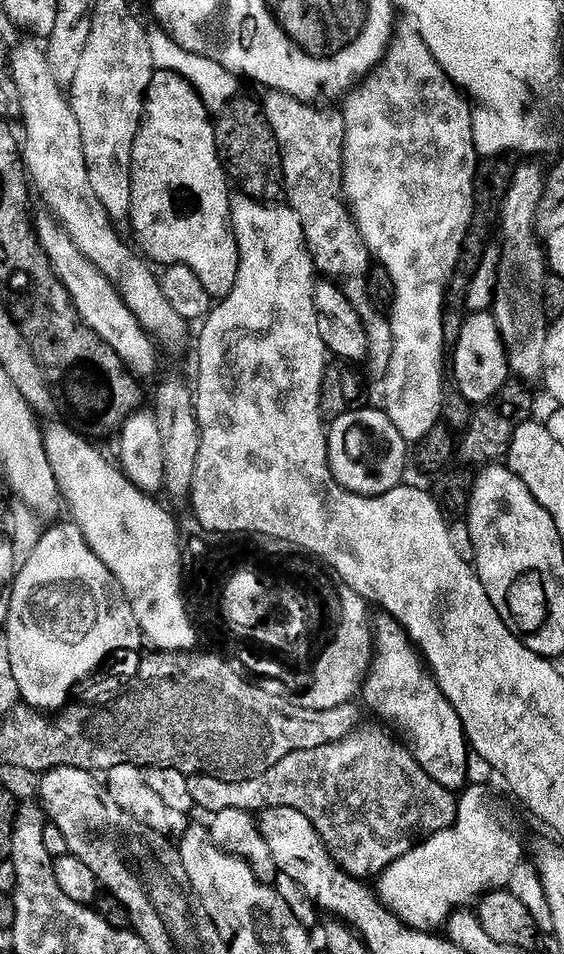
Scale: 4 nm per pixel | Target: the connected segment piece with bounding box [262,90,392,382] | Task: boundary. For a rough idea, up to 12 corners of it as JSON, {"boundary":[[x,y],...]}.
{"boundary":[[263,93],[283,195],[317,273],[340,287],[383,381],[392,321],[344,199],[344,117]]}

